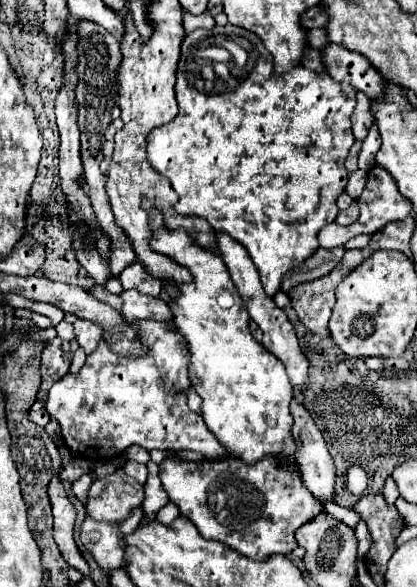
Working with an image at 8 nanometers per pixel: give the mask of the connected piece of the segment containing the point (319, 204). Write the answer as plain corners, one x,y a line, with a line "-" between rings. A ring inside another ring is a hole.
215,25
213,29
185,35
175,93
179,115
149,133
147,159
157,173
171,181
171,187
179,195
173,209
181,215
203,217
213,229
239,241
253,259
265,293
273,297
279,293
283,275
303,265
319,249
319,231
333,223
339,213
335,201
347,185
345,159
355,143
349,121
355,111
355,89
349,87
347,91
329,75
317,75
303,67
277,75
271,53
255,33
235,25
-
215,43
233,49
233,65
229,65
227,77
215,75
213,61
199,57
201,49

